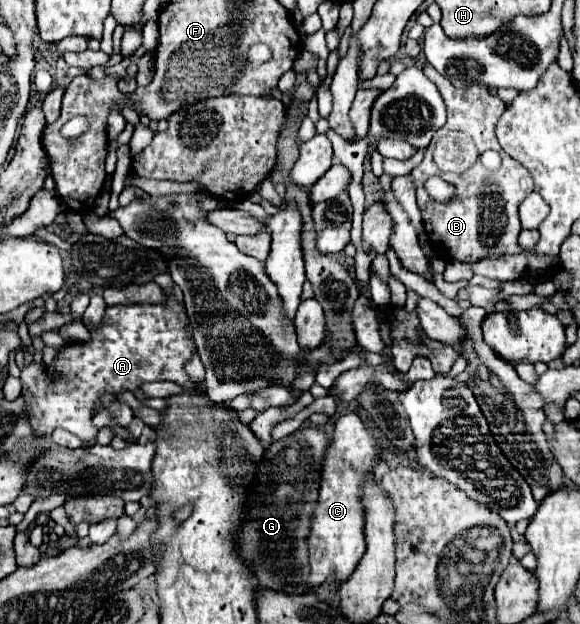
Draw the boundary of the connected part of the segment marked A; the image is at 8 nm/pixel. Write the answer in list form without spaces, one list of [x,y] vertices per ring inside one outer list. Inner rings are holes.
[[[169,297],[165,305],[143,303],[107,307],[105,323],[91,333],[91,341],[65,347],[55,357],[53,367],[27,365],[21,371],[21,383],[29,409],[29,423],[35,433],[51,441],[53,429],[61,427],[81,441],[91,441],[97,435],[97,427],[91,425],[93,403],[97,403],[103,393],[129,389],[141,401],[145,395],[139,391],[139,385],[145,381],[189,383],[183,365],[191,357],[193,343],[185,337],[185,323],[187,313],[173,297]]]

